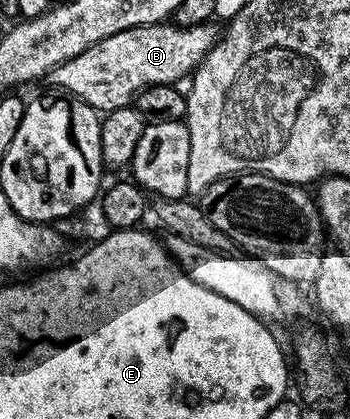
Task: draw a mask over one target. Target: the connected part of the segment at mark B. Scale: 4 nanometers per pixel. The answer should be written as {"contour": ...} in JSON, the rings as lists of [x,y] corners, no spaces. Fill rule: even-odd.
{"contour":[[[163,21],[149,23],[143,27],[124,29],[120,33],[112,33],[112,37],[104,37],[104,41],[84,49],[84,53],[64,61],[59,67],[54,67],[48,76],[48,83],[51,83],[49,86],[80,97],[99,113],[129,107],[135,102],[138,92],[144,88],[155,87],[158,83],[177,84],[178,79],[184,78],[183,80],[185,80],[191,72],[197,69],[202,63],[202,59],[220,38],[219,28],[216,29],[214,26],[213,22],[209,22],[195,27],[180,27],[173,22]]]}

